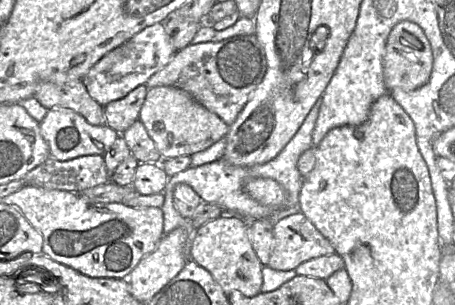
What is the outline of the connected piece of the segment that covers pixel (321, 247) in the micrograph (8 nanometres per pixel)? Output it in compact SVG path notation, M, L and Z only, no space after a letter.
M302 212L273 222L273 246L266 266L294 270L312 258L330 255L334 248Z

